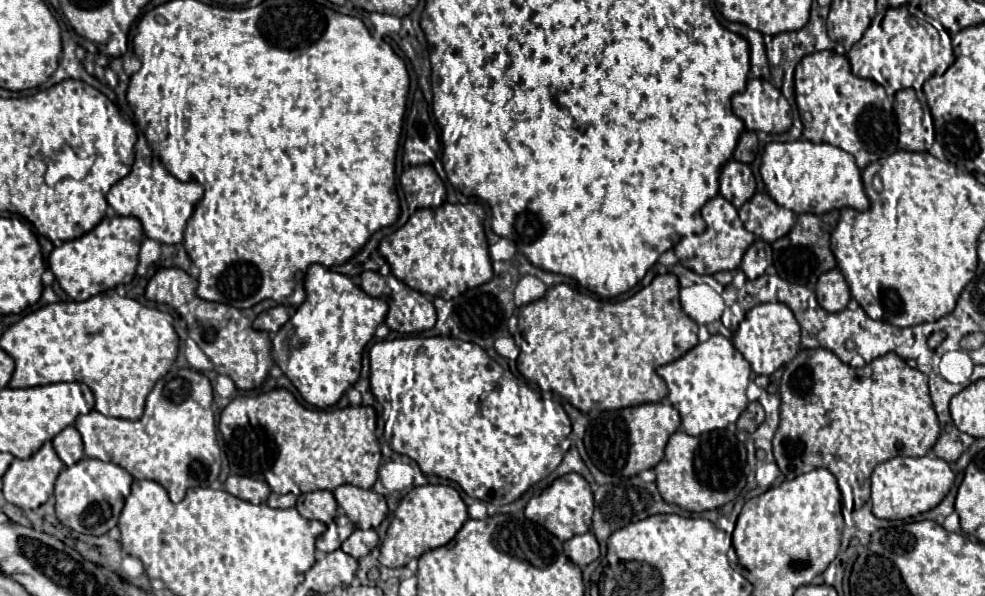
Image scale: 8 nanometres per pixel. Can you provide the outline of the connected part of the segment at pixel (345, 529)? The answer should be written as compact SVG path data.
M342 515L342 517L336 517L334 519L334 525L336 525L336 537L338 537L338 543L340 543L340 547L342 543L350 537L350 533L354 531L354 525L352 525L352 521L346 517L346 515Z

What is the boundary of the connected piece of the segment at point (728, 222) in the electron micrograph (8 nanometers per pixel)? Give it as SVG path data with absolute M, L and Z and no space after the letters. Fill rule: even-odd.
M716 195L714 199L710 199L704 209L702 209L702 219L706 221L706 231L702 235L694 235L694 237L684 237L676 247L674 253L678 257L678 261L692 269L698 275L712 275L718 271L726 271L726 269L738 269L742 255L746 253L746 249L754 243L754 235L750 231L744 229L736 207L726 201L722 195Z

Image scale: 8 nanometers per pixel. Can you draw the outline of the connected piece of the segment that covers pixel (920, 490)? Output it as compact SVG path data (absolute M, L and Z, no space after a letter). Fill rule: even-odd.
M894 457L880 463L871 478L872 513L880 519L908 519L934 509L954 485L954 473L938 457Z

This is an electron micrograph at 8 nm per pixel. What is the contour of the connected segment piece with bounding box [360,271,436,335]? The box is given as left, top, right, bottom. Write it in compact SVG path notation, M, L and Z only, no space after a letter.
M364 271L362 275L362 283L360 287L370 295L370 297L380 297L388 303L388 315L386 315L386 325L402 335L408 335L408 333L422 333L422 331L428 331L432 329L432 325L436 323L436 309L432 305L432 301L428 301L422 293L410 289L408 285L404 285L400 279L396 279L394 275L388 275L388 277L382 277L380 273L376 271Z

